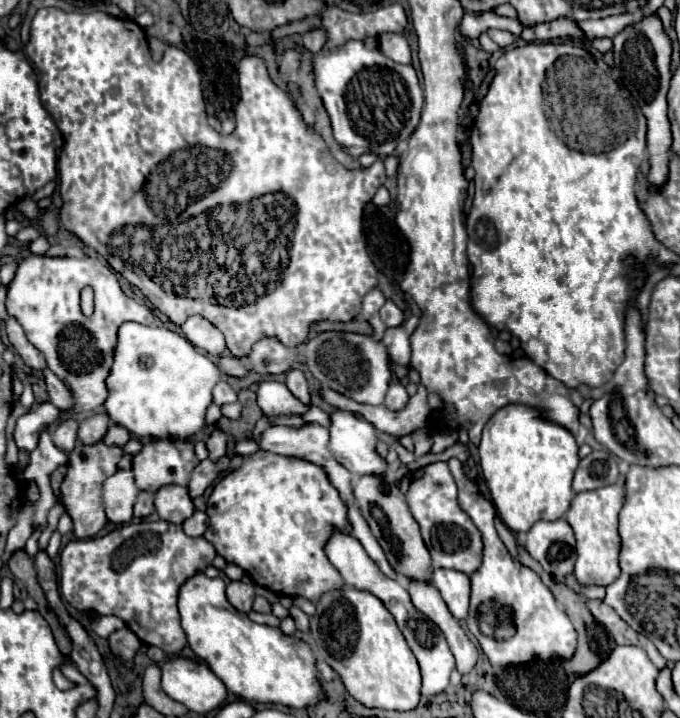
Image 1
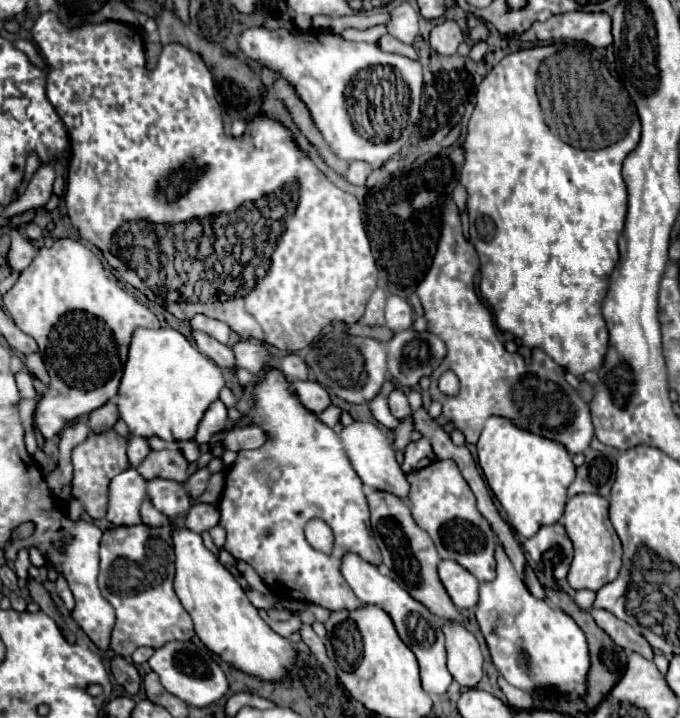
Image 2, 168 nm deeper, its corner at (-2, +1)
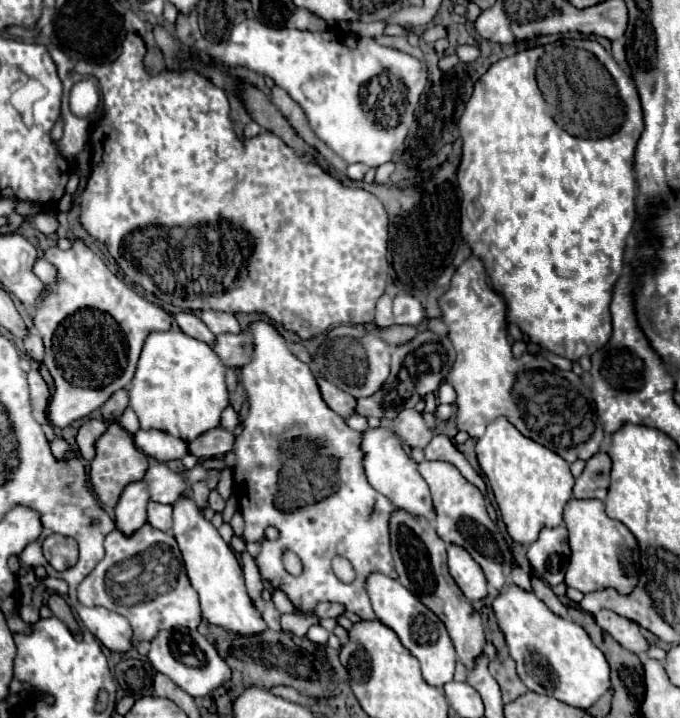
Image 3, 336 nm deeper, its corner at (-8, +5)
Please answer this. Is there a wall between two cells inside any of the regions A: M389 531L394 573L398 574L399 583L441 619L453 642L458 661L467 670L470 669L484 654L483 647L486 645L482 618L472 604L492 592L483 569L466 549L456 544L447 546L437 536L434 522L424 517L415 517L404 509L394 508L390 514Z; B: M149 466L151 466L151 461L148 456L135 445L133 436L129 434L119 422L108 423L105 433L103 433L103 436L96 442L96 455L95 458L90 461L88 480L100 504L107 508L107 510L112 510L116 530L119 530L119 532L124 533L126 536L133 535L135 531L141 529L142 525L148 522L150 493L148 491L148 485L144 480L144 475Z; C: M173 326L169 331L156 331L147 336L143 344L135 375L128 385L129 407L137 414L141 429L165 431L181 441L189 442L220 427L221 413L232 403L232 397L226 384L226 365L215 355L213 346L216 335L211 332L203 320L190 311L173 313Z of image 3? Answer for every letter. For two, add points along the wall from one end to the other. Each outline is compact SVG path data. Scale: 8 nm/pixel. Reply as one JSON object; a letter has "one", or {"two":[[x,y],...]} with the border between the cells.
{"A":{"two":[[448,546],[446,548],[448,570],[460,591],[471,602]]},"B":{"two":[[143,480],[131,482],[122,491],[112,510]]},"C":{"two":[[174,326],[194,338],[203,340],[210,346]]}}

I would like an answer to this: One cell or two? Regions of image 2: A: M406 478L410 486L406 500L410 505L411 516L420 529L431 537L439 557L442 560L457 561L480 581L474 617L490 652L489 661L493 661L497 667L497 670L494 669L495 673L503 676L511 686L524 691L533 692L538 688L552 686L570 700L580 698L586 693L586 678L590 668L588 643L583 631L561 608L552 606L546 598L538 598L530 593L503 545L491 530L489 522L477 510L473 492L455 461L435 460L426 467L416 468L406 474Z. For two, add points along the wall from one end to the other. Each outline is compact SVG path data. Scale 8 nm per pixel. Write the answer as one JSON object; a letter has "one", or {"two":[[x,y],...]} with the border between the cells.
{"A":{"two":[[498,542],[493,549],[495,559],[494,576],[490,580],[480,582]]}}

